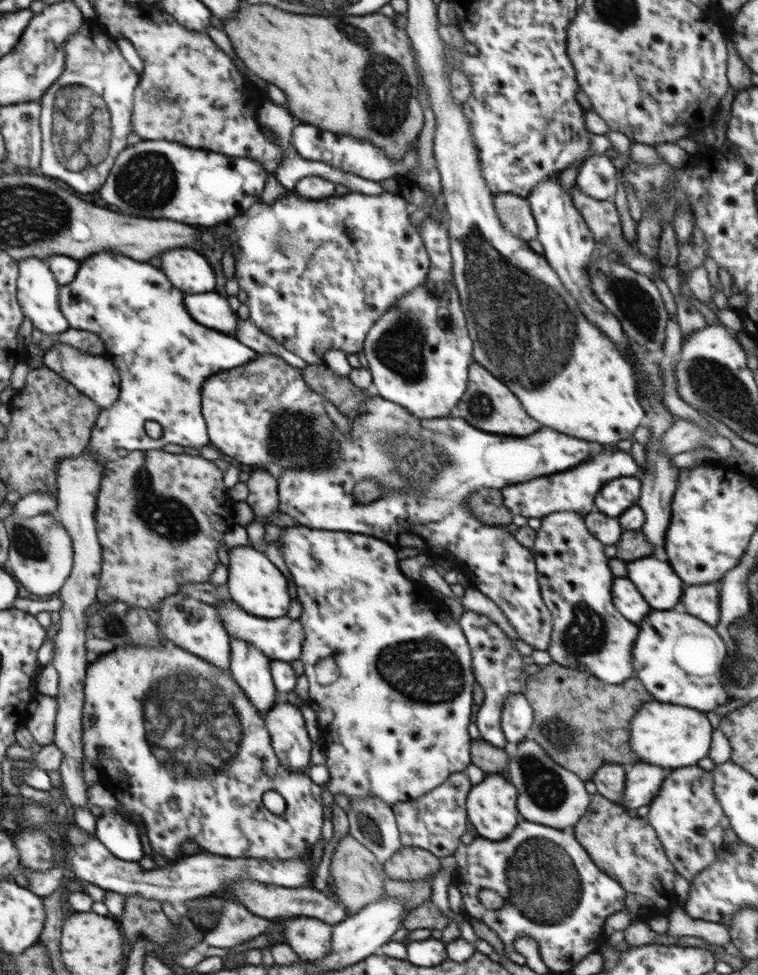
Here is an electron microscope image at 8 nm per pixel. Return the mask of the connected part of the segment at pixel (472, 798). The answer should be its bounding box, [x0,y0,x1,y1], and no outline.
[465,773,521,841]

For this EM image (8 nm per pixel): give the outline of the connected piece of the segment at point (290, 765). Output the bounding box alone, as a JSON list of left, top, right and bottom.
[264,695,314,772]

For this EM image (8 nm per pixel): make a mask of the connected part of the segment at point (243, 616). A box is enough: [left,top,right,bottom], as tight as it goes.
[216,589,304,662]

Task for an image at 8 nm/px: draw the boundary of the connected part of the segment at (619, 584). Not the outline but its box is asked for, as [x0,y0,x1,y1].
[611,576,652,625]

